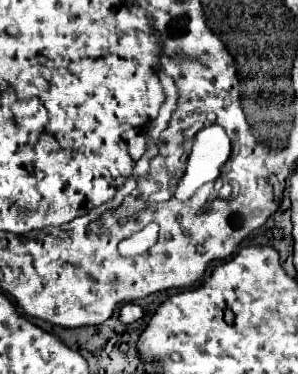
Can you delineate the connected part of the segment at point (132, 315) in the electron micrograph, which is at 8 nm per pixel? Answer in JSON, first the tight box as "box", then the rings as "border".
{"box":[118,302,142,324],"border":[[[132,302],[122,304],[118,318],[120,318],[120,322],[124,322],[124,324],[132,324],[132,322],[136,322],[136,320],[142,318],[142,308],[136,306],[136,304],[132,304]]]}

